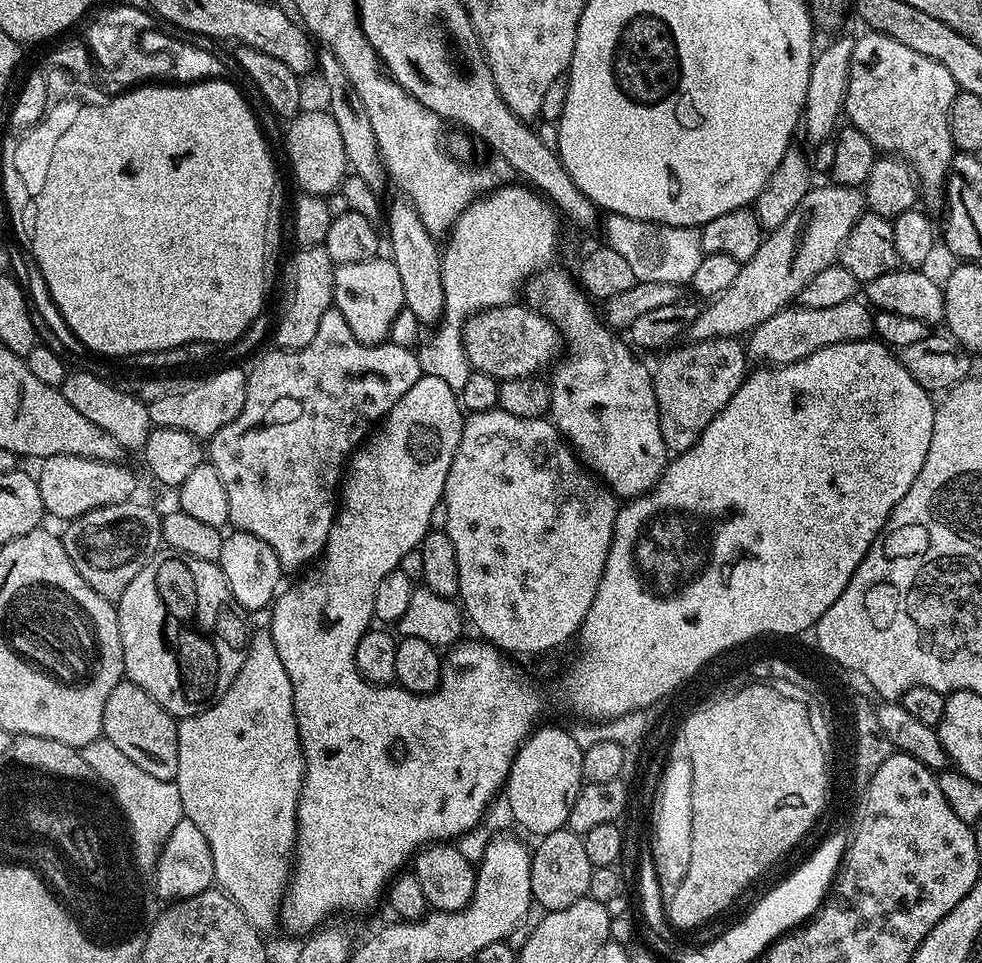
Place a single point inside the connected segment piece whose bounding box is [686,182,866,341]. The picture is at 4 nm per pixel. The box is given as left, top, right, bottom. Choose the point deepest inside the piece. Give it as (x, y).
(810, 239)

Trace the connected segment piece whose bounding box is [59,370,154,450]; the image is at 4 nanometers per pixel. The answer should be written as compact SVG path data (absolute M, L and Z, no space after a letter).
M69 371L64 377L64 383L59 387L61 394L78 410L78 414L90 418L94 426L102 426L106 434L110 434L118 441L120 447L125 450L143 449L146 438L151 434L154 425L150 422L148 405L132 395L131 391L115 388L108 380L103 380L100 376L95 376L92 372Z

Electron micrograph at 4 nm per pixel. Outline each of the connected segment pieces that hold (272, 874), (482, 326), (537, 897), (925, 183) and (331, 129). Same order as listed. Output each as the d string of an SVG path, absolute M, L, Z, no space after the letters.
M253 631L248 637L248 646L244 653L244 661L234 678L234 682L206 711L196 716L185 716L176 725L178 734L178 774L174 783L178 786L178 794L182 794L182 810L185 817L206 834L206 842L210 842L210 854L214 854L215 883L218 888L234 900L261 934L268 934L272 927L277 927L280 918L280 906L284 903L284 893L288 891L288 881L292 874L294 849L296 846L296 811L298 798L304 781L304 751L300 745L298 722L294 714L294 694L292 683L286 674L286 666L282 666L282 658L278 658L278 646L274 646L271 631Z
M513 302L487 308L464 321L462 342L469 365L475 371L490 374L498 381L509 380L537 375L541 371L539 368L547 369L557 359L556 351L562 348L559 329L544 313L521 304Z
M565 826L539 837L537 844L540 845L534 848L532 852L532 865L530 866L530 890L532 891L533 901L544 907L545 912L557 912L566 906L574 906L574 902L585 899L588 896L593 866L590 858L586 858L584 838L574 834Z
M871 30L863 34L865 36L855 37L852 46L844 99L844 116L847 123L862 130L862 134L870 138L877 153L895 156L911 166L922 193L923 203L925 200L929 209L939 209L944 195L944 179L948 177L948 167L954 155L948 121L950 106L958 91L954 78L950 78L950 70L946 70L946 66L942 66L934 58L926 58L918 54L918 50L910 50L910 46L902 46L902 42L886 34Z
M301 110L291 117L290 124L292 129L284 136L284 148L292 159L292 176L300 183L299 191L335 193L340 187L341 179L349 175L350 165L346 158L346 146L342 146L342 138L338 134L338 126L332 121L332 115L327 110Z

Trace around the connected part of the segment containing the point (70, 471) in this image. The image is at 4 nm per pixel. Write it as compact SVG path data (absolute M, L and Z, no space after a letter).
M70 454L43 457L34 479L38 494L42 494L45 513L56 520L67 522L77 520L82 514L98 510L102 506L129 503L135 497L132 495L136 492L136 476L126 465L127 463L115 460L102 462Z

